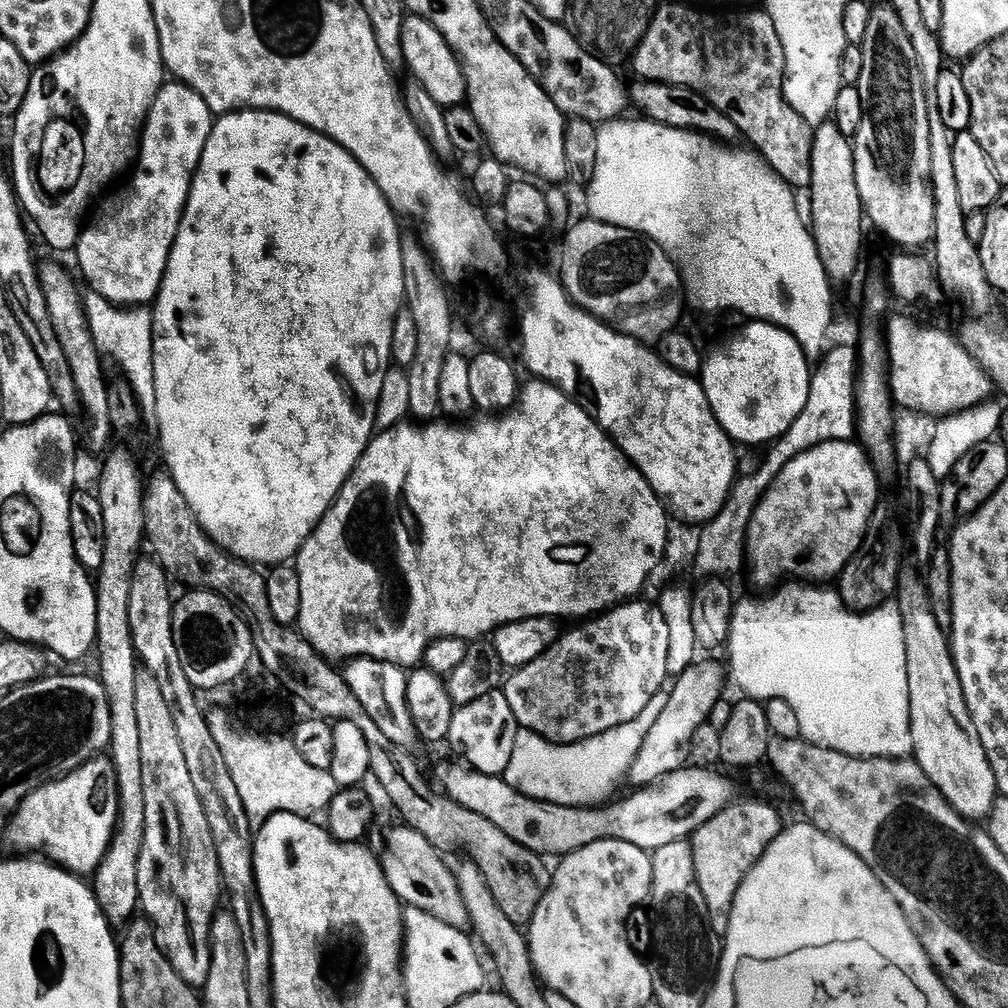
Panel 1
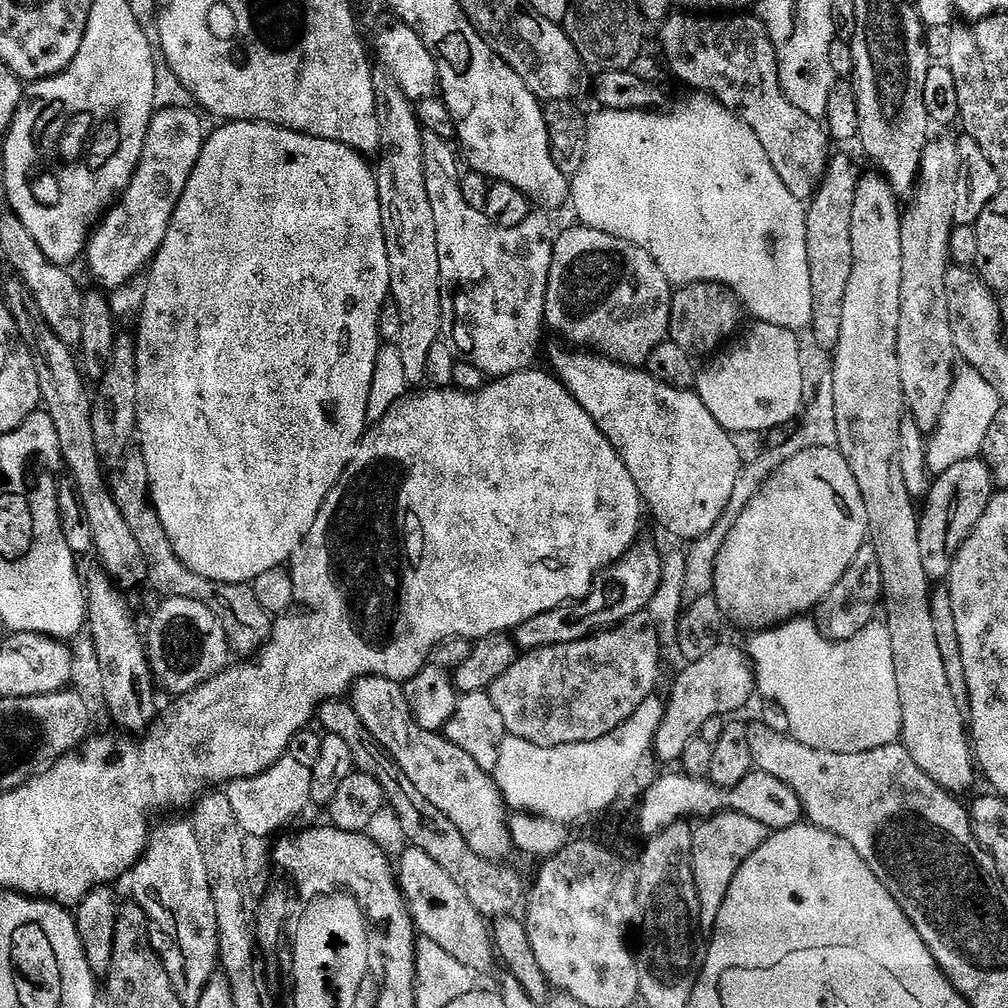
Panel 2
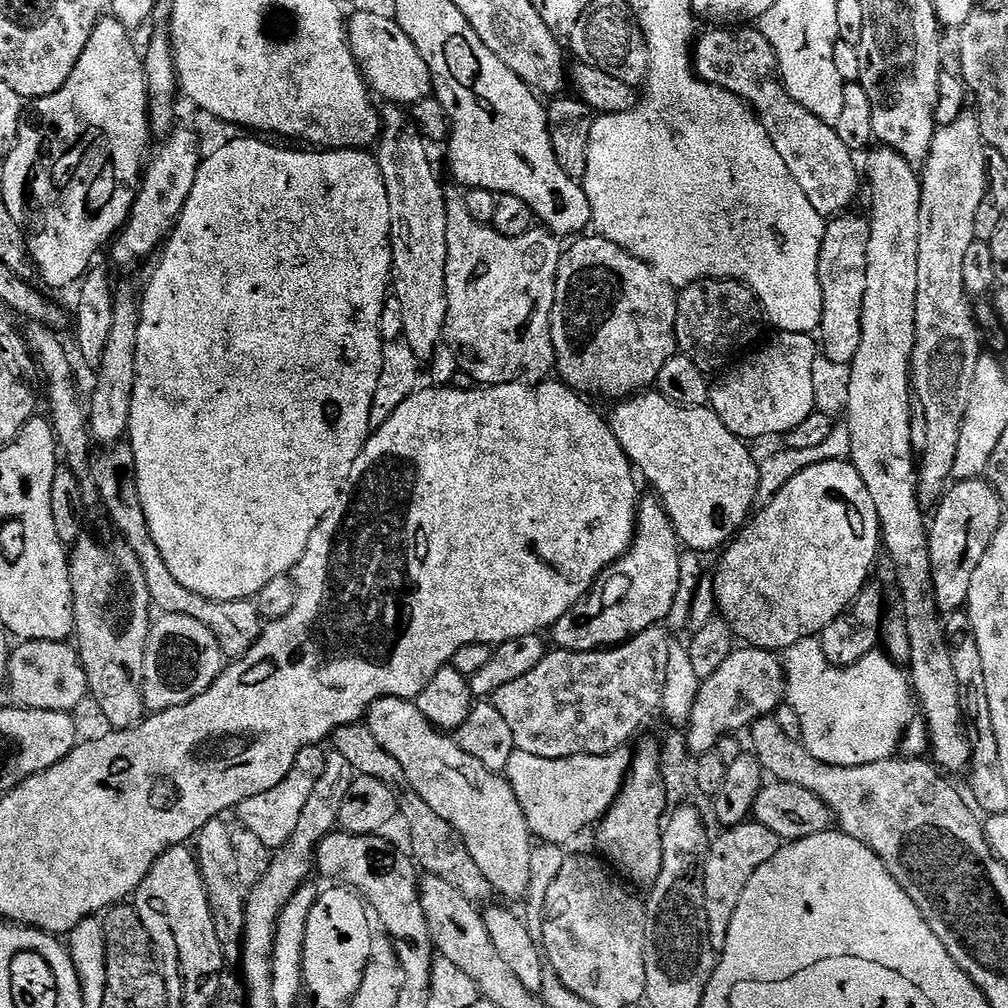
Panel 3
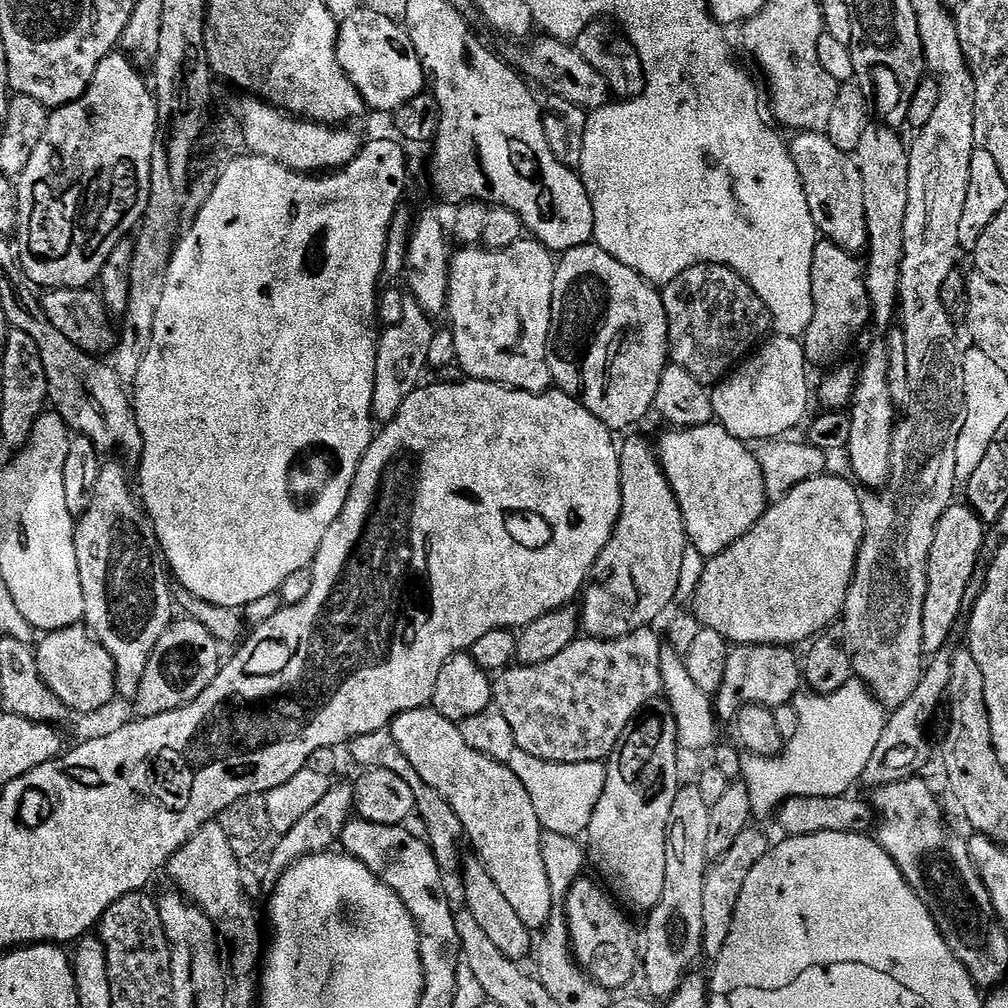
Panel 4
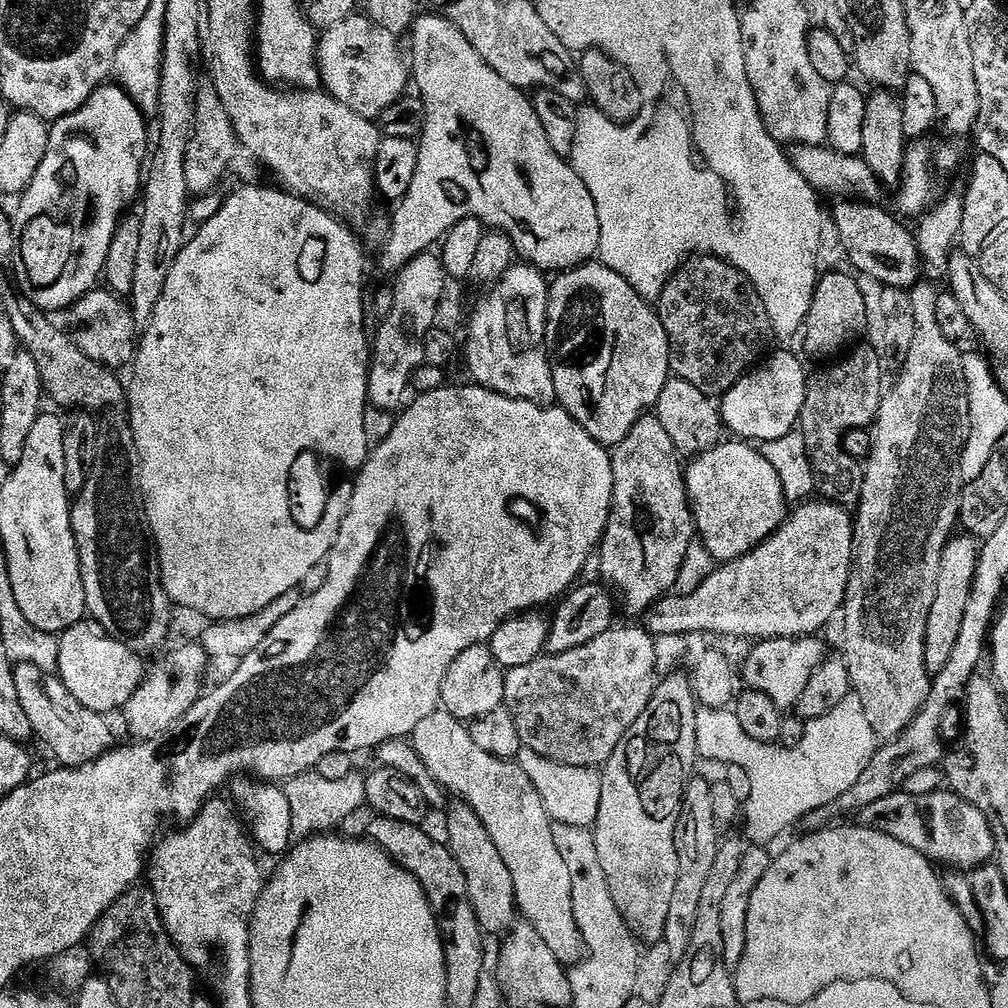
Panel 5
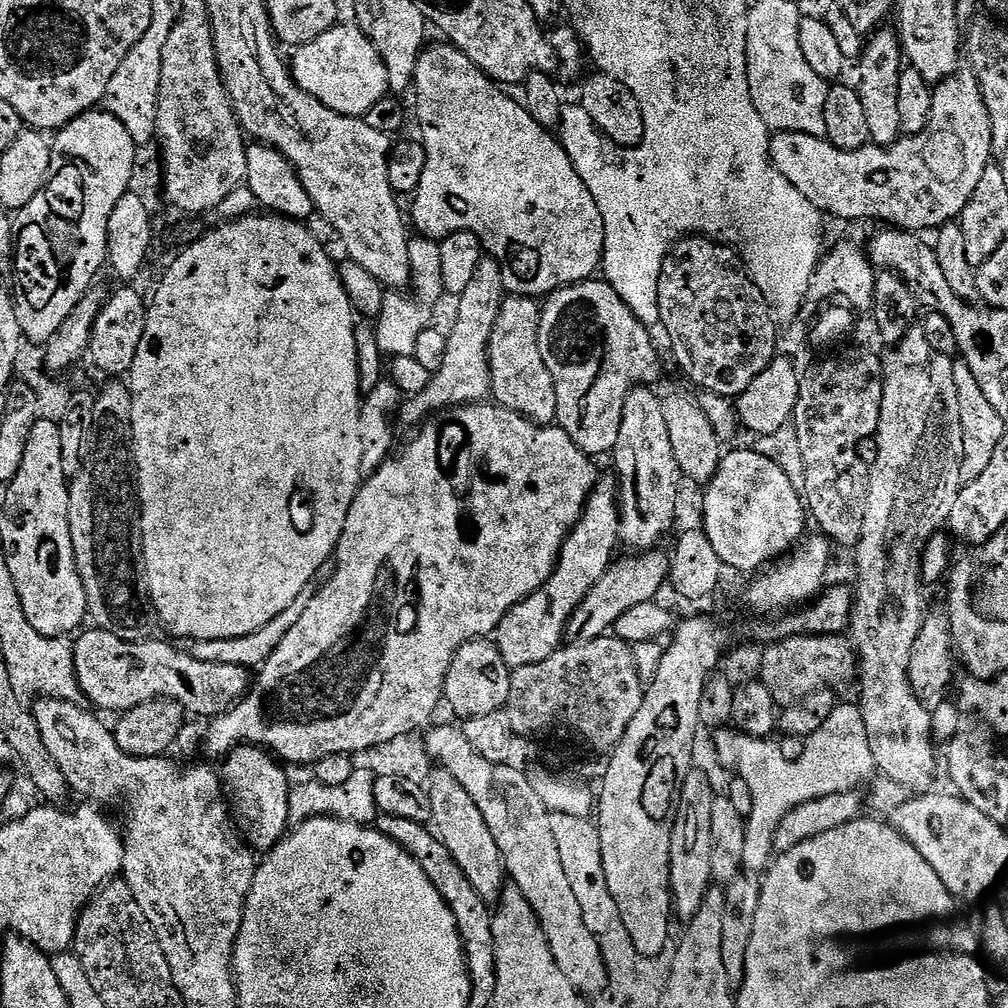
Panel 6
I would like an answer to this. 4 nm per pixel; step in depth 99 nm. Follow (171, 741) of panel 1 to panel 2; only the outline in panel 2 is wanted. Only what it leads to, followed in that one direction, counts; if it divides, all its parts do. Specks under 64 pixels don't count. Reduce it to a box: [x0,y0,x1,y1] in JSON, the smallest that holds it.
[130,823,220,1006]

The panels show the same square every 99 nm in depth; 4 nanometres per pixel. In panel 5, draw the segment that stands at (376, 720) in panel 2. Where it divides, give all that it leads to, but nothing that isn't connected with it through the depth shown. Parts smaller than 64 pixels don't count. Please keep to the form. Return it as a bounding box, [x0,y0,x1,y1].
[410,710,581,954]

